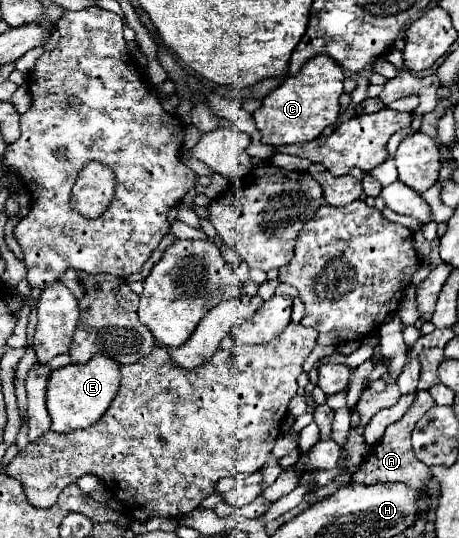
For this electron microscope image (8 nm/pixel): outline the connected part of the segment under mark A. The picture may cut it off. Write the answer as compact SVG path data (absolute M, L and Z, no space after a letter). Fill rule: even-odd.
M418 390L416 398L412 402L412 406L408 408L408 412L394 424L390 424L382 436L380 442L376 442L374 446L370 446L370 452L364 456L364 462L360 464L360 468L354 472L352 482L354 484L386 484L386 482L402 482L414 490L420 492L418 498L418 514L428 512L430 510L430 492L428 492L428 482L432 480L432 472L428 466L424 466L412 452L412 444L410 444L410 432L414 430L416 422L434 406L432 396L426 390Z

